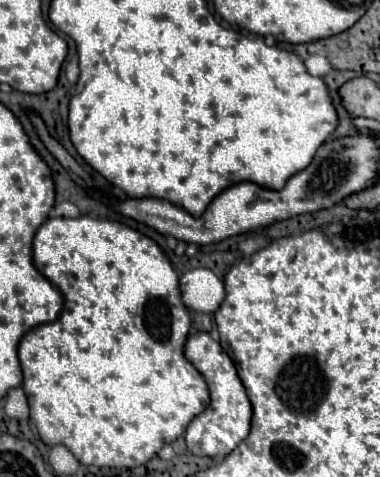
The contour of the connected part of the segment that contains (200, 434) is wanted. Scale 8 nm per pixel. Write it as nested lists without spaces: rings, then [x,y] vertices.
[[[207,332],[191,334],[185,344],[185,356],[193,366],[203,374],[209,392],[211,392],[211,404],[205,408],[203,414],[199,414],[185,432],[185,442],[191,454],[195,456],[227,456],[237,448],[241,440],[251,430],[251,402],[245,394],[245,388],[237,376],[235,364],[229,358],[229,354],[221,348],[219,342],[215,342]]]

